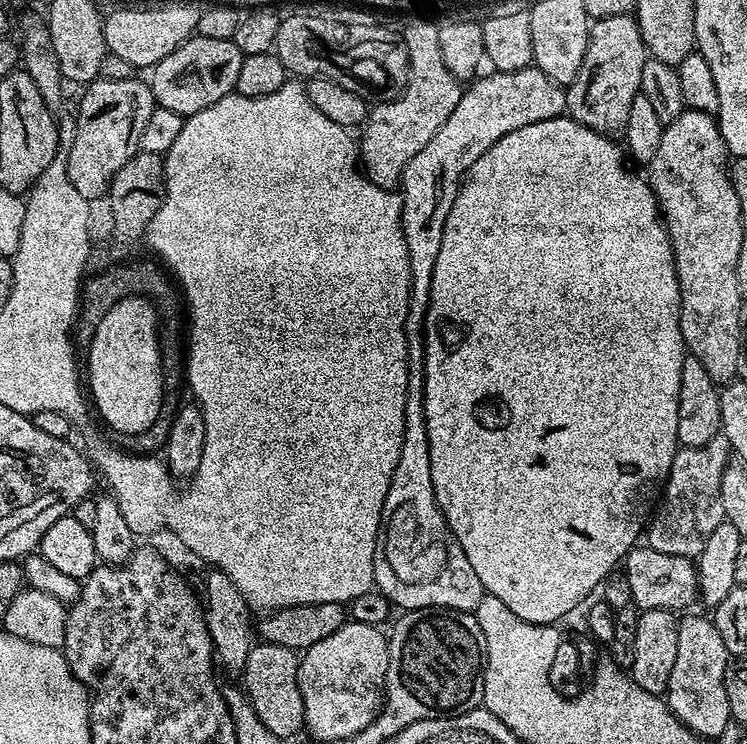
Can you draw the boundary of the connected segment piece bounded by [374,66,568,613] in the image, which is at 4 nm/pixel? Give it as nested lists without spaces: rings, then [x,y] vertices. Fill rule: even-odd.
[[[538,67],[489,73],[473,79],[464,88],[458,106],[454,106],[454,114],[446,118],[438,134],[404,167],[403,226],[412,275],[407,314],[406,426],[402,454],[398,454],[390,490],[386,490],[374,554],[375,587],[400,610],[457,608],[460,612],[475,613],[478,602],[486,595],[482,582],[478,582],[478,574],[474,574],[474,566],[470,566],[466,554],[462,554],[462,546],[449,533],[430,482],[430,442],[424,413],[424,319],[430,302],[434,262],[442,246],[442,230],[450,206],[454,206],[454,198],[472,163],[486,154],[498,138],[506,138],[510,130],[522,130],[522,126],[565,115],[568,107],[567,91]]]

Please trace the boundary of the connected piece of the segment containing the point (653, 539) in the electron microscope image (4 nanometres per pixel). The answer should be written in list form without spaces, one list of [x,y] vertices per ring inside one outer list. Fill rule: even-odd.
[[[723,434],[710,438],[706,446],[677,447],[674,462],[670,462],[668,481],[664,483],[662,495],[646,524],[647,547],[658,550],[658,554],[674,554],[691,561],[700,557],[702,546],[706,546],[706,538],[710,538],[710,534],[714,534],[714,530],[718,530],[718,526],[725,523],[722,510],[722,474],[728,469],[729,463],[730,449]]]

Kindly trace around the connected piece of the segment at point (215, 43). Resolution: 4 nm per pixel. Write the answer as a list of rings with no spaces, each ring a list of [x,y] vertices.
[[[193,35],[151,69],[152,96],[159,107],[174,110],[179,116],[187,118],[198,114],[206,110],[206,106],[214,106],[214,102],[235,93],[238,69],[242,67],[244,57],[233,40]]]

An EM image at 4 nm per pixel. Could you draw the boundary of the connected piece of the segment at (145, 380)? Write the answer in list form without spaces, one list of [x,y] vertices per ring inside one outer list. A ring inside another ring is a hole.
[[[127,296],[114,306],[110,306],[110,310],[94,330],[94,338],[86,353],[90,374],[90,382],[86,388],[95,411],[97,408],[101,418],[120,436],[138,435],[159,417],[160,405],[164,403],[166,397],[163,386],[163,362],[160,360],[161,335],[156,308],[151,299],[143,296]]]

